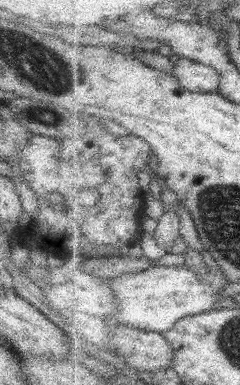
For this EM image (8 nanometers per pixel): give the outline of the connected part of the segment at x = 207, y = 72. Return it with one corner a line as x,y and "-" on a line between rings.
180,57
174,60
172,74
182,87
194,93
218,93
221,75
209,65

